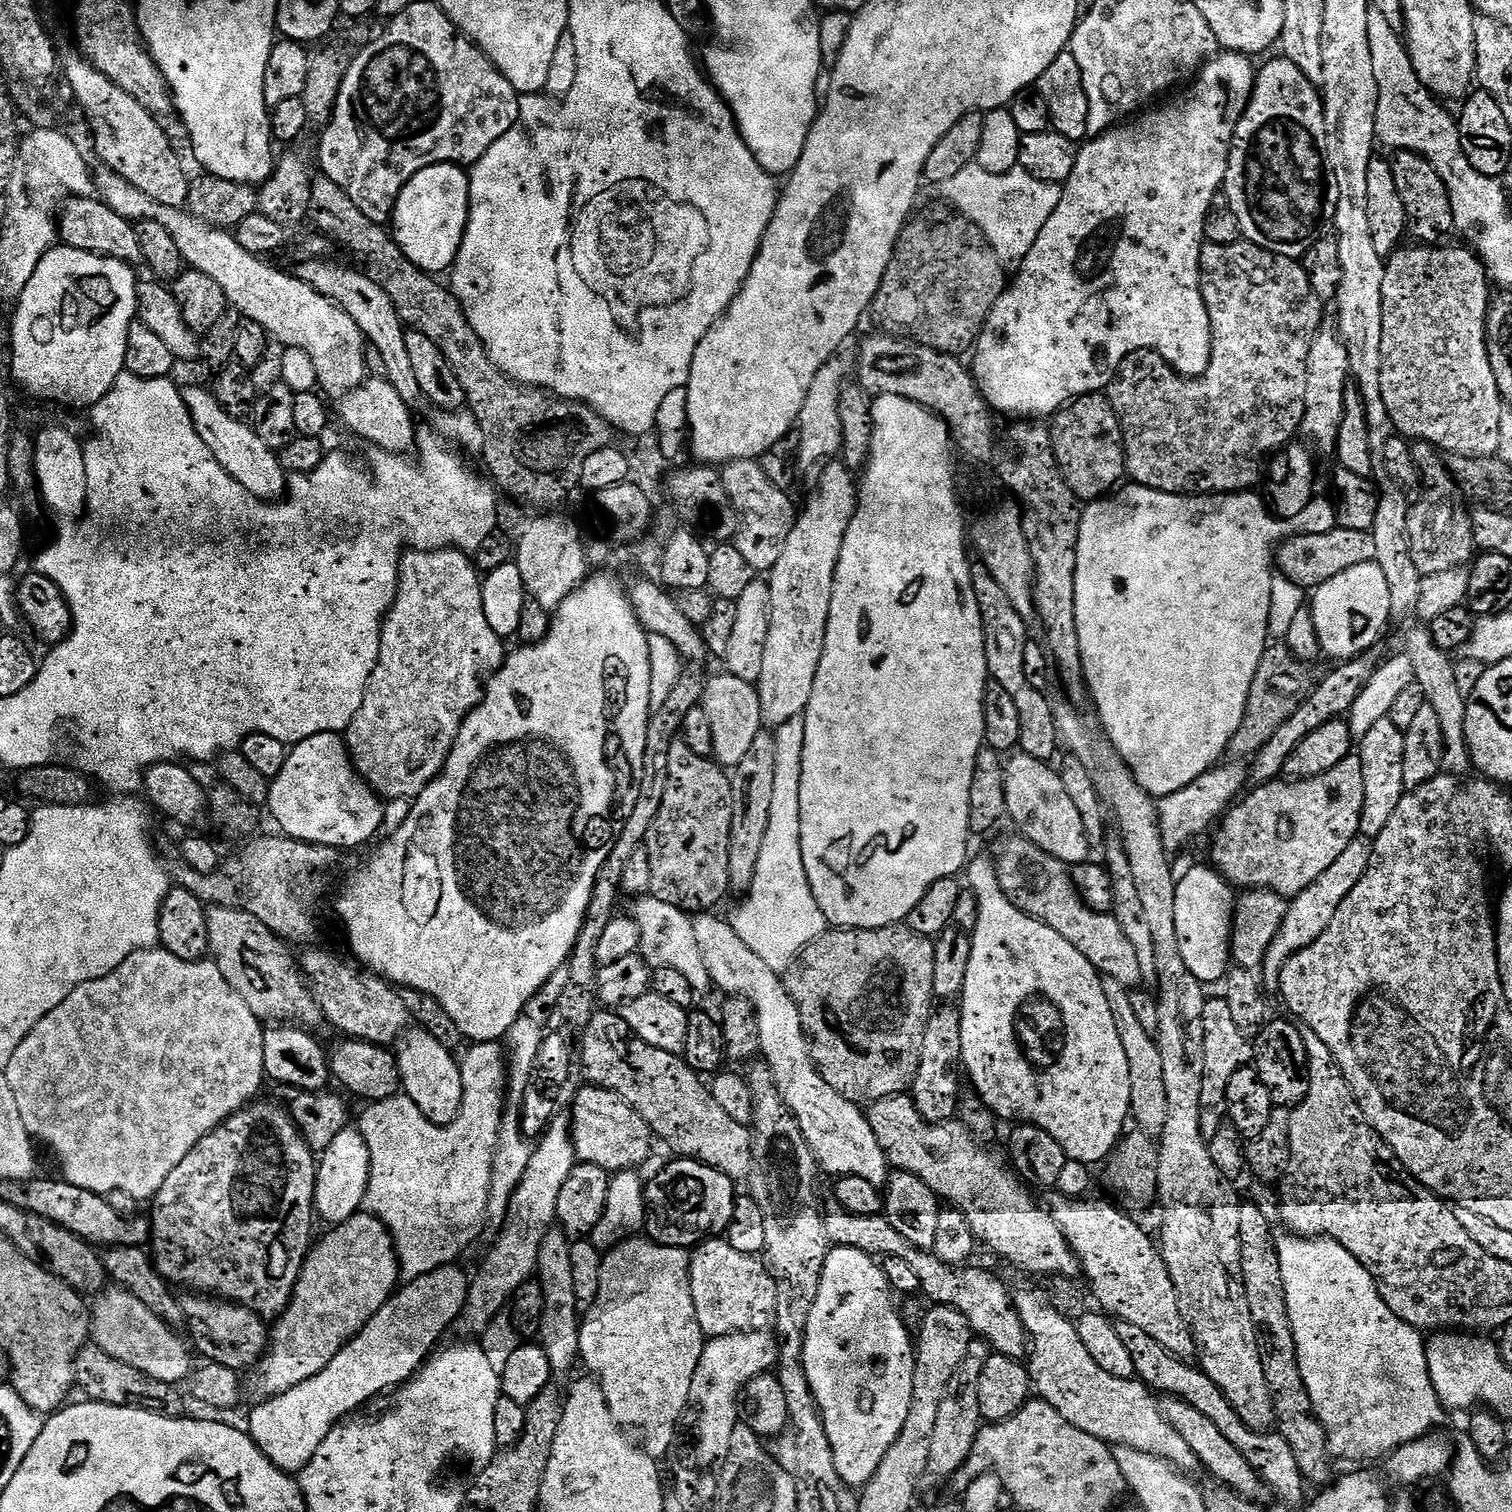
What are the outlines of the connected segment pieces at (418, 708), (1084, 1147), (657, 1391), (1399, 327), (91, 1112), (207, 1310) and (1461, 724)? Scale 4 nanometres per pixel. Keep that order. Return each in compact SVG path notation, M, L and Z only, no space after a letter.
M439 548L436 552L408 550L400 557L396 597L380 625L378 662L368 679L362 706L346 729L352 764L381 798L415 798L443 771L462 722L480 704L486 678L504 662L505 641L486 622L481 583L482 576L475 563L455 548Z
M973 859L973 860L972 860L972 861L971 861L971 863L969 863L969 864L968 864L968 865L967 865L967 868L966 868L966 877L967 877L967 876L968 876L968 882L967 882L967 880L966 880L966 884L967 884L967 887L968 887L968 888L969 888L969 889L971 889L971 890L972 890L972 892L973 892L973 894L975 894L975 896L976 896L976 900L977 900L977 926L976 926L976 928L975 928L975 929L973 929L973 930L972 930L972 931L971 931L971 932L970 932L970 935L971 935L971 938L972 938L972 945L971 945L971 946L970 946L970 964L969 964L969 965L968 965L968 966L966 966L966 982L965 982L965 983L964 983L964 985L963 985L963 986L962 986L962 990L961 990L961 991L960 991L960 995L959 995L959 997L958 997L958 1007L959 1007L959 1010L960 1010L960 1021L961 1021L961 1022L962 1022L962 1054L961 1054L961 1055L960 1055L960 1058L961 1058L961 1061L962 1061L962 1068L963 1068L963 1071L964 1071L964 1072L965 1072L965 1073L966 1073L966 1076L967 1076L967 1072L966 1072L966 1071L968 1071L968 1076L969 1076L969 1078L970 1078L970 1079L972 1079L972 1084L973 1084L973 1086L974 1086L974 1087L976 1087L976 1092L977 1092L977 1093L976 1093L976 1092L975 1092L975 1095L976 1095L976 1096L977 1096L977 1097L979 1097L979 1099L980 1099L980 1100L981 1100L981 1101L982 1101L982 1103L983 1103L983 1105L984 1105L984 1107L985 1107L985 1108L987 1108L987 1109L988 1109L988 1111L989 1111L989 1112L991 1112L991 1113L993 1113L993 1114L995 1114L995 1115L996 1115L996 1116L997 1116L997 1117L999 1117L999 1119L1000 1119L1000 1116L1001 1116L1001 1118L1002 1118L1002 1119L1004 1119L1004 1120L1012 1120L1012 1121L1011 1121L1011 1122L1019 1122L1019 1123L1021 1123L1021 1124L1036 1124L1036 1125L1037 1125L1037 1126L1039 1126L1039 1127L1040 1127L1040 1128L1041 1128L1041 1129L1042 1129L1042 1130L1046 1130L1046 1134L1050 1134L1050 1138L1054 1138L1054 1139L1055 1139L1055 1140L1056 1140L1056 1141L1057 1141L1057 1142L1058 1142L1058 1143L1059 1143L1059 1144L1060 1144L1060 1145L1061 1145L1061 1146L1063 1146L1063 1148L1064 1148L1064 1152L1065 1152L1065 1154L1066 1154L1066 1155L1068 1155L1068 1158L1069 1158L1069 1159L1070 1159L1070 1160L1077 1160L1077 1161L1078 1161L1078 1162L1082 1162L1082 1163L1083 1163L1083 1164L1087 1164L1087 1165L1089 1165L1089 1166L1095 1166L1095 1164L1096 1164L1096 1163L1098 1163L1098 1162L1099 1162L1099 1160L1101 1160L1101 1162L1104 1162L1104 1161L1107 1161L1107 1160L1108 1160L1108 1159L1109 1159L1109 1157L1111 1157L1111 1155L1112 1155L1112 1153L1113 1153L1113 1151L1114 1151L1114 1149L1115 1149L1115 1147L1116 1147L1116 1145L1117 1145L1117 1144L1119 1144L1119 1143L1120 1143L1120 1141L1121 1141L1121 1139L1122 1139L1122 1137L1123 1137L1123 1136L1124 1136L1124 1135L1125 1135L1125 1132L1126 1132L1126 1127L1125 1127L1125 1128L1124 1128L1124 1123L1126 1123L1126 1122L1127 1122L1127 1123L1129 1123L1129 1120L1130 1120L1130 1113L1131 1113L1131 1110L1132 1110L1132 1107L1131 1107L1131 1106L1130 1106L1130 1066L1129 1066L1129 1065L1127 1065L1127 1063L1126 1063L1126 1050L1122 1050L1122 1038L1118 1038L1118 1026L1114 1026L1114 1014L1110 1014L1110 1002L1106 1002L1106 990L1102 990L1102 977L1101 977L1101 975L1100 975L1100 973L1099 973L1099 972L1097 972L1097 970L1096 970L1096 967L1095 967L1095 966L1093 966L1093 965L1092 965L1092 963L1091 963L1091 962L1089 962L1089 960L1087 960L1087 959L1086 959L1086 958L1082 958L1082 954L1078 954L1078 950L1074 950L1074 946L1070 946L1070 942L1066 942L1066 938L1062 938L1062 934L1058 934L1058 930L1050 930L1050 926L1046 926L1046 925L1045 925L1045 924L1043 924L1043 923L1042 923L1042 922L1038 922L1038 921L1037 921L1037 920L1036 920L1036 919L1035 919L1035 918L1034 918L1034 917L1033 917L1033 916L1027 916L1027 914L1026 914L1026 913L1024 913L1024 911L1022 911L1022 909L1020 909L1020 908L1016 908L1016 907L1015 907L1015 906L1013 906L1013 905L1012 905L1012 903L1010 903L1010 902L1009 902L1009 901L1008 901L1008 900L1007 900L1007 899L1006 899L1006 898L1005 898L1005 896L1004 896L1004 892L1003 892L1003 891L1002 891L1002 889L1000 889L1000 883L999 883L999 882L998 882L998 878L997 878L997 877L996 877L996 865L995 865L995 863L993 863L993 861L992 861L992 860L991 860L991 859L989 859L989 860L976 860L976 861L975 861L975 860L976 860L976 859Z
M628 1238L623 1244L616 1245L604 1256L602 1262L602 1282L598 1285L598 1298L594 1298L594 1306L590 1306L588 1312L583 1313L580 1322L580 1355L582 1364L589 1368L591 1375L599 1384L602 1394L606 1394L606 1402L610 1406L610 1414L617 1424L625 1430L634 1431L640 1435L639 1443L645 1452L653 1458L661 1458L672 1448L676 1440L676 1427L680 1424L680 1415L684 1407L690 1404L692 1383L694 1382L694 1370L698 1370L698 1362L702 1358L702 1350L706 1343L706 1337L702 1326L698 1326L698 1314L694 1314L694 1298L690 1294L690 1274L688 1273L689 1253L682 1248L671 1248L661 1244L653 1244L647 1238Z
M1415 246L1401 247L1387 257L1382 278L1382 402L1386 402L1386 410L1392 419L1393 429L1405 438L1413 441L1425 440L1428 444L1437 444L1445 448L1452 456L1496 456L1498 452L1499 428L1501 428L1501 413L1505 403L1500 398L1498 382L1494 378L1494 370L1490 366L1488 347L1486 346L1486 318L1488 317L1488 302L1490 277L1480 262L1475 251L1464 248L1444 248L1448 246Z
M162 946L147 948L141 952L130 954L122 966L118 966L110 974L102 978L94 978L90 982L82 982L75 988L50 1014L46 1014L22 1038L22 1046L14 1050L14 1058L4 1067L6 1082L10 1082L10 1091L14 1093L14 1102L18 1102L18 1114L22 1114L22 1126L26 1126L33 1141L45 1144L56 1155L60 1163L59 1175L74 1186L82 1186L82 1190L90 1190L99 1196L107 1197L109 1192L122 1190L131 1194L137 1202L151 1201L158 1194L162 1182L170 1178L170 1170L198 1146L206 1134L210 1134L223 1120L230 1119L253 1099L252 1095L266 1084L264 1075L264 1034L266 1028L238 998L238 994L222 978L222 970L208 958L202 960L183 960L170 954Z
M188 1294L180 1300L180 1309L184 1312L184 1324L188 1328L187 1339L197 1353L200 1351L204 1355L205 1361L230 1366L230 1370L244 1374L255 1369L264 1359L270 1343L270 1328L265 1317L240 1304L225 1302L207 1294Z
M1416 622L1413 628L1405 630L1402 652L1403 655L1410 658L1410 662L1414 666L1416 675L1414 683L1422 686L1426 704L1434 710L1434 714L1438 714L1438 722L1442 725L1443 771L1461 778L1467 777L1467 772L1471 773L1474 768L1466 740L1466 706L1468 702L1462 694L1462 690L1458 690L1458 678L1454 678L1455 663L1450 659L1449 653L1444 652L1434 642L1431 627L1420 622Z

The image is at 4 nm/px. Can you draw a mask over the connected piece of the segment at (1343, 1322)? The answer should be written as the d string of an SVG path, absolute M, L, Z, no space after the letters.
M1284 1234L1276 1242L1278 1258L1282 1266L1282 1282L1286 1290L1286 1306L1290 1314L1290 1326L1294 1330L1294 1342L1296 1343L1296 1353L1298 1354L1298 1370L1302 1370L1302 1382L1306 1382L1306 1390L1310 1394L1310 1402L1316 1411L1316 1417L1322 1422L1322 1426L1328 1435L1328 1448L1333 1457L1344 1460L1376 1460L1379 1456L1391 1457L1397 1448L1403 1444L1414 1442L1417 1438L1427 1436L1444 1420L1446 1409L1440 1403L1438 1394L1434 1390L1434 1382L1430 1382L1430 1370L1426 1362L1426 1340L1421 1329L1410 1326L1386 1306L1386 1302L1380 1293L1380 1285L1375 1278L1342 1246L1337 1240L1330 1240L1327 1236L1313 1236L1305 1238L1295 1234Z

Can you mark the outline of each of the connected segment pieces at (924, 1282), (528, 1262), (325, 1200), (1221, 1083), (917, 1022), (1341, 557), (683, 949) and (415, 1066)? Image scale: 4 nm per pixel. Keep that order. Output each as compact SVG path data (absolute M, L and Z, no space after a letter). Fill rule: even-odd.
M839 1206L833 1207L833 1209L833 1212L830 1212L830 1210L824 1212L824 1229L826 1230L826 1238L829 1245L838 1248L857 1248L873 1258L883 1258L885 1256L904 1258L918 1276L918 1282L920 1283L919 1291L928 1295L932 1299L931 1303L933 1305L942 1308L953 1308L961 1312L966 1318L966 1322L971 1326L973 1333L979 1339L984 1340L995 1355L1014 1358L1019 1361L1023 1361L1029 1355L1030 1337L1016 1309L1013 1293L1011 1291L1008 1293L1007 1286L994 1273L987 1272L984 1268L972 1268L973 1266L956 1267L948 1265L936 1255L933 1255L931 1251L915 1248L902 1234L898 1234L898 1231L894 1230L884 1214L878 1216L859 1216L858 1214L850 1214L845 1208Z
M558 1112L537 1141L522 1182L514 1192L507 1214L499 1225L499 1234L478 1274L474 1274L469 1283L467 1302L456 1323L456 1330L464 1335L461 1337L476 1338L483 1335L493 1318L507 1307L514 1292L535 1275L541 1244L555 1223L559 1191L575 1163L577 1159L573 1148L571 1115Z
M346 1127L342 1130L342 1134L338 1134L338 1138L334 1138L334 1142L330 1142L330 1146L326 1146L324 1152L319 1153L316 1165L316 1189L312 1199L315 1215L319 1219L321 1216L328 1223L328 1226L341 1224L350 1219L351 1216L355 1216L357 1212L361 1211L364 1203L369 1178L370 1152L364 1142L364 1135L355 1127Z
M1224 998L1212 1000L1205 999L1202 1010L1202 1030L1204 1041L1202 1042L1202 1106L1200 1117L1202 1118L1202 1134L1204 1139L1210 1141L1218 1130L1225 1127L1228 1115L1227 1091L1230 1078L1240 1068L1249 1067L1254 1060L1254 1044L1247 1035L1238 1030L1238 1025L1233 1021L1233 1015Z
M904 922L884 928L836 928L814 938L783 973L786 990L801 1015L812 1060L822 1078L841 1096L871 1106L875 1100L911 1089L918 1074L928 1019L934 1011L935 949L929 937L910 930Z
M1332 526L1329 532L1320 532L1317 536L1296 535L1289 535L1275 549L1274 564L1279 575L1290 578L1290 582L1305 590L1315 590L1318 586L1322 586L1322 582L1330 582L1334 574L1342 574L1342 570L1350 570L1350 566L1373 563L1376 558L1371 532Z
M645 894L635 901L634 919L641 927L639 955L644 957L649 968L659 967L678 970L678 974L686 974L686 982L697 994L704 994L707 988L713 987L710 974L706 970L706 962L702 958L702 950L698 950L698 942L692 925L693 917L680 908L670 906L666 902L658 902L650 894Z
M409 1030L398 1040L398 1070L403 1095L410 1097L414 1106L435 1124L450 1124L460 1112L460 1103L464 1101L462 1074L455 1056L442 1046L430 1034L422 1030ZM416 1031L416 1032L415 1032Z

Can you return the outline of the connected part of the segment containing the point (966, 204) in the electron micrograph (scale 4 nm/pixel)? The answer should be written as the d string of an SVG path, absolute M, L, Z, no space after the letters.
M975 162L966 166L966 170L960 171L954 178L950 178L950 182L942 186L942 192L949 200L945 201L961 216L965 216L969 222L976 225L977 230L990 242L1001 264L1005 266L1019 265L1030 254L1034 242L1038 242L1038 234L1042 234L1042 226L1046 226L1046 218L1050 218L1050 214L1054 214L1058 206L1061 191L1061 185L1042 182L1031 176L1025 168L1017 166L1006 174L990 174Z

